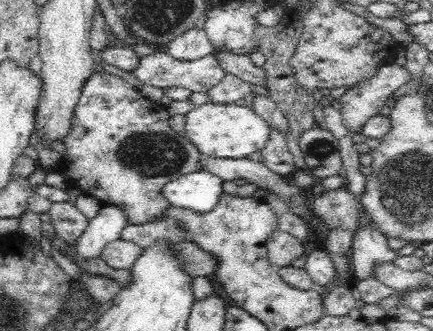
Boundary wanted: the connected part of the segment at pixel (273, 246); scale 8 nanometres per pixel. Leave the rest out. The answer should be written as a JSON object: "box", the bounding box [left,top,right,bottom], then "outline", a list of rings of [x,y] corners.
{"box":[267,230,305,269],"outline":[[[275,230],[267,238],[268,258],[277,269],[291,266],[291,262],[305,254],[305,247],[291,233]]]}

